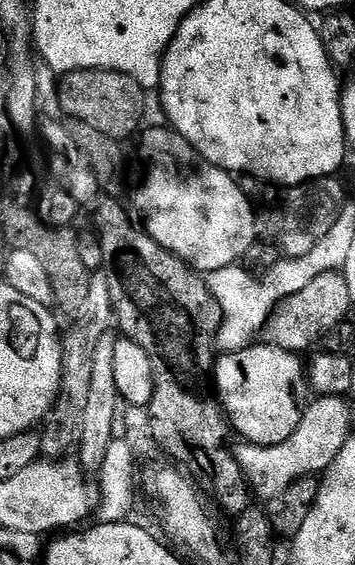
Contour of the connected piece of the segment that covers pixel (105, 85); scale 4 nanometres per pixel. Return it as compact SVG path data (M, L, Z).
M74 71L71 75L61 76L59 83L62 83L58 87L59 105L72 118L79 119L80 124L94 127L100 133L110 135L117 141L130 139L134 134L137 136L143 130L142 122L146 119L146 95L148 95L148 91L132 77L119 71Z

